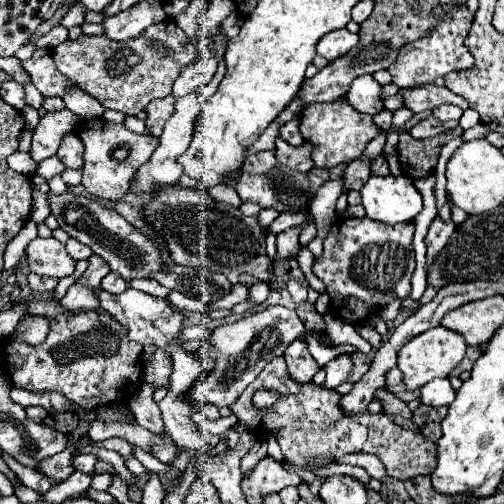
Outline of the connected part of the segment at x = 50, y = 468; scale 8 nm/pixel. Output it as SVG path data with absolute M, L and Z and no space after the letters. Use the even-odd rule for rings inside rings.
M70 450L54 454L54 456L50 456L50 460L42 460L42 464L38 464L38 472L48 476L50 480L54 480L56 484L64 482L68 476L72 476L76 472Z

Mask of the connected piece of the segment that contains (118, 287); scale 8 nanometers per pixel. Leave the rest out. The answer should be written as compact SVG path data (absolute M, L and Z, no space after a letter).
M110 272L110 274L102 280L102 288L104 288L106 292L110 292L110 294L120 294L120 292L124 292L124 290L128 288L128 284L126 284L126 280L124 280L122 276Z

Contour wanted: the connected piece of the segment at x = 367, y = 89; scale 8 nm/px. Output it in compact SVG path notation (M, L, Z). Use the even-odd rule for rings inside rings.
M370 74L358 76L358 80L354 80L354 84L348 90L348 102L364 114L382 112L382 84L378 84Z

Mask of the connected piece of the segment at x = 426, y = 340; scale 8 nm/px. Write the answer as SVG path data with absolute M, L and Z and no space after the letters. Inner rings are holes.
M432 328L430 332L422 332L422 336L414 336L400 352L398 352L398 368L404 374L404 386L406 390L414 390L430 382L432 378L444 378L450 376L450 372L462 362L466 354L466 340L458 332L450 332L450 328Z

